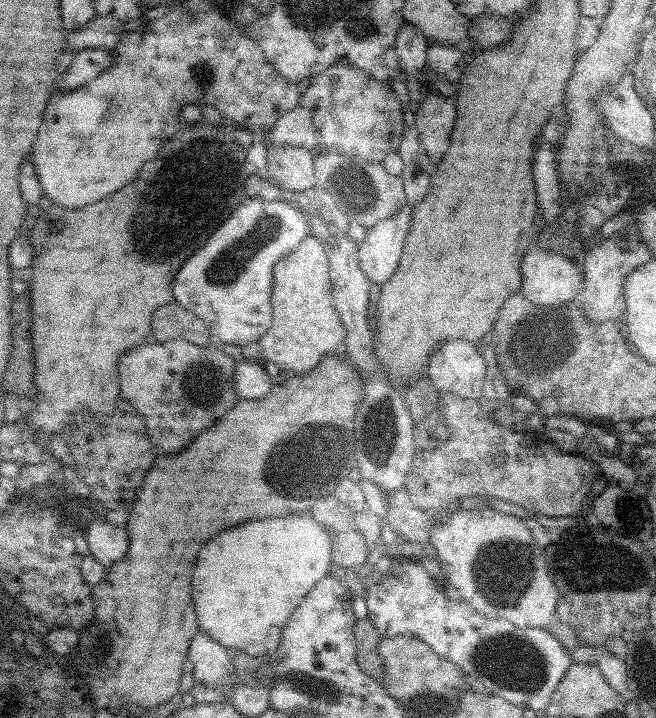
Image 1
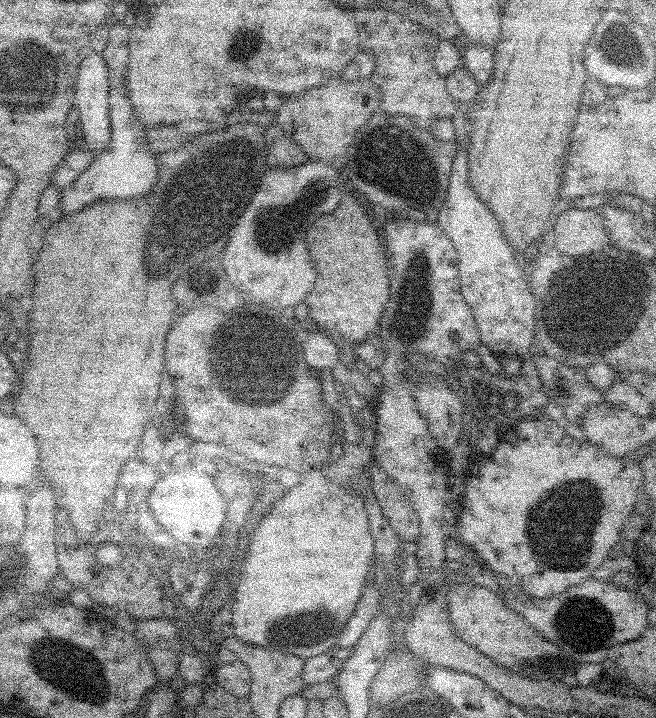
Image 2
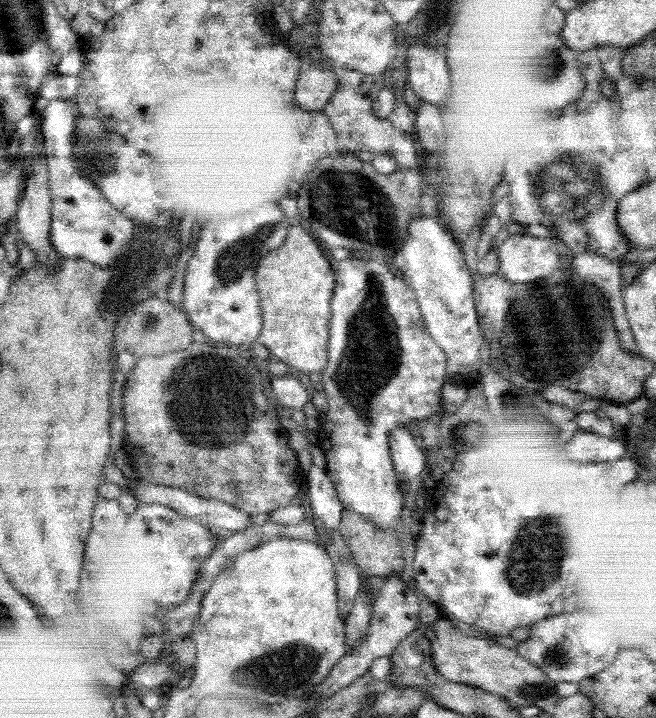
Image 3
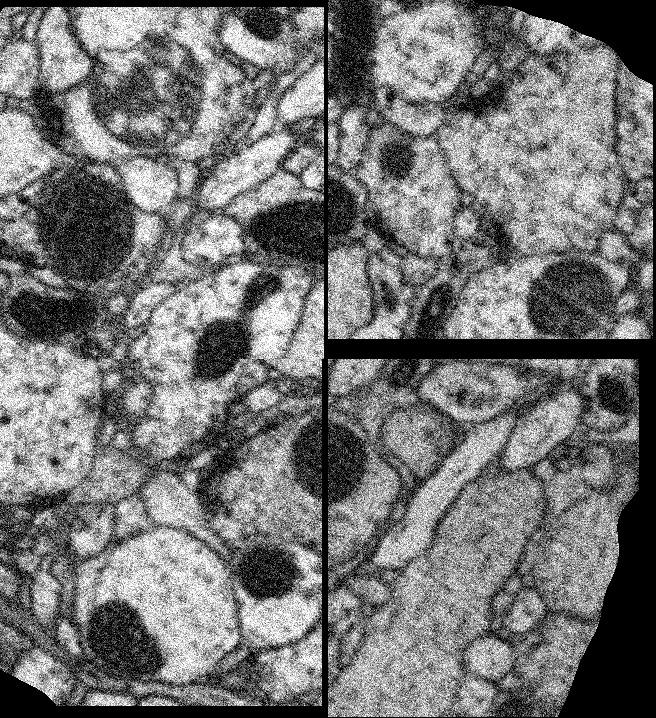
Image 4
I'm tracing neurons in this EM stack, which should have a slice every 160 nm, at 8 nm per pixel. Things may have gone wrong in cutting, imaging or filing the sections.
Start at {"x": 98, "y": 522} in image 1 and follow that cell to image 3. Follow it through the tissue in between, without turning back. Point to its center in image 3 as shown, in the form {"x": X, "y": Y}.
{"x": 164, "y": 550}

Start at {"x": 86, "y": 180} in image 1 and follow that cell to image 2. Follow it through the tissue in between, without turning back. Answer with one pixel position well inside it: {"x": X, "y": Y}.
{"x": 251, "y": 19}

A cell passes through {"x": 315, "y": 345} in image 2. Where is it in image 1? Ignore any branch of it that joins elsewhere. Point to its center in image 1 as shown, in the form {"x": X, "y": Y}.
{"x": 252, "y": 383}

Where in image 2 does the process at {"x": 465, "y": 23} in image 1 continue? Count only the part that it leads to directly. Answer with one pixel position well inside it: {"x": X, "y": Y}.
{"x": 473, "y": 1}

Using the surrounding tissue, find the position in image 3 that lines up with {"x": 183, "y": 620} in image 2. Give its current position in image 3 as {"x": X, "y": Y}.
{"x": 150, "y": 669}

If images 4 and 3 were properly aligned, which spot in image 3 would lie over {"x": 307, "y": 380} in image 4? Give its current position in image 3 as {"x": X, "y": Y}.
{"x": 273, "y": 348}

